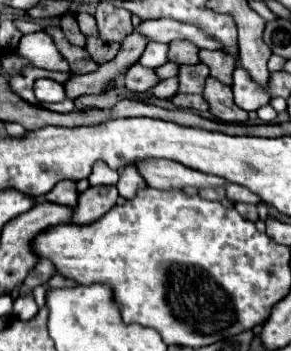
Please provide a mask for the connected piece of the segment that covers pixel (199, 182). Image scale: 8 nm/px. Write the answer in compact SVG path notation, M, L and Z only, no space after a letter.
M146 159L146 161L136 161L140 173L144 175L148 187L154 189L184 189L184 187L196 187L196 189L206 189L206 187L226 187L228 181L220 179L216 175L208 175L202 171L196 171L192 167L184 167L182 163L170 161L170 159Z

